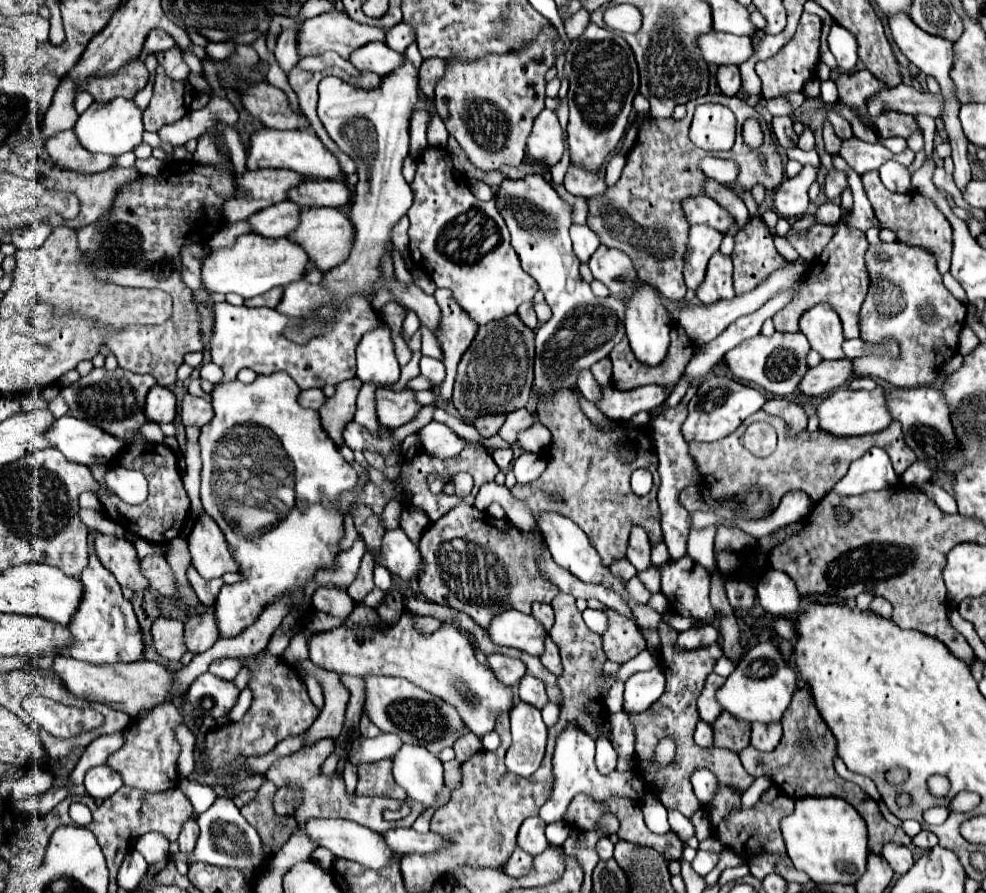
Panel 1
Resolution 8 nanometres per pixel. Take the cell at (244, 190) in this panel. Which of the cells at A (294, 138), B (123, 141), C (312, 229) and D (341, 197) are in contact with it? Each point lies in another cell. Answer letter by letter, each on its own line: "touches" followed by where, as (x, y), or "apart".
A: touches (279, 168)
B: apart
C: apart
D: touches (294, 186)

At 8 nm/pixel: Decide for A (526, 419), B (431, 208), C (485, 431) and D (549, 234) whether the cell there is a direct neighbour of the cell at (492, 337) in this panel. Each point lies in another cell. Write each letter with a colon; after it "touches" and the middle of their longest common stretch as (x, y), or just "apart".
A: touches (515, 410)
B: touches (497, 320)
C: touches (491, 413)
D: touches (533, 360)

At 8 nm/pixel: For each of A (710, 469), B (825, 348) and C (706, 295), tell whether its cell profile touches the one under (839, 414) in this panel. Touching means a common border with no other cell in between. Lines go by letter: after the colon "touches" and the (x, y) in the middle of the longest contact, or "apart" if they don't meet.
A: touches (854, 435)
B: apart
C: apart

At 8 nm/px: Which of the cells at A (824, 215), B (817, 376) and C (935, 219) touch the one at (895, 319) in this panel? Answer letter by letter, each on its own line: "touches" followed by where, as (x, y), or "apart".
A: apart
B: touches (852, 367)
C: touches (926, 250)

